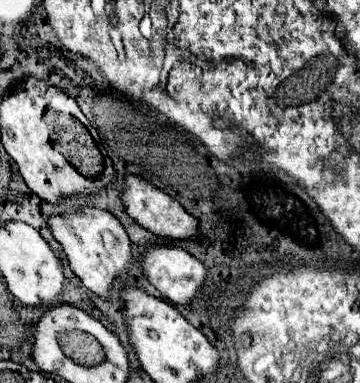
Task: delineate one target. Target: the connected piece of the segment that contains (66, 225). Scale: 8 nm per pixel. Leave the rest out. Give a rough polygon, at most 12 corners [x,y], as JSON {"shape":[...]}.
{"shape":[[104,209],[42,215],[96,295],[128,271],[130,239]]}

